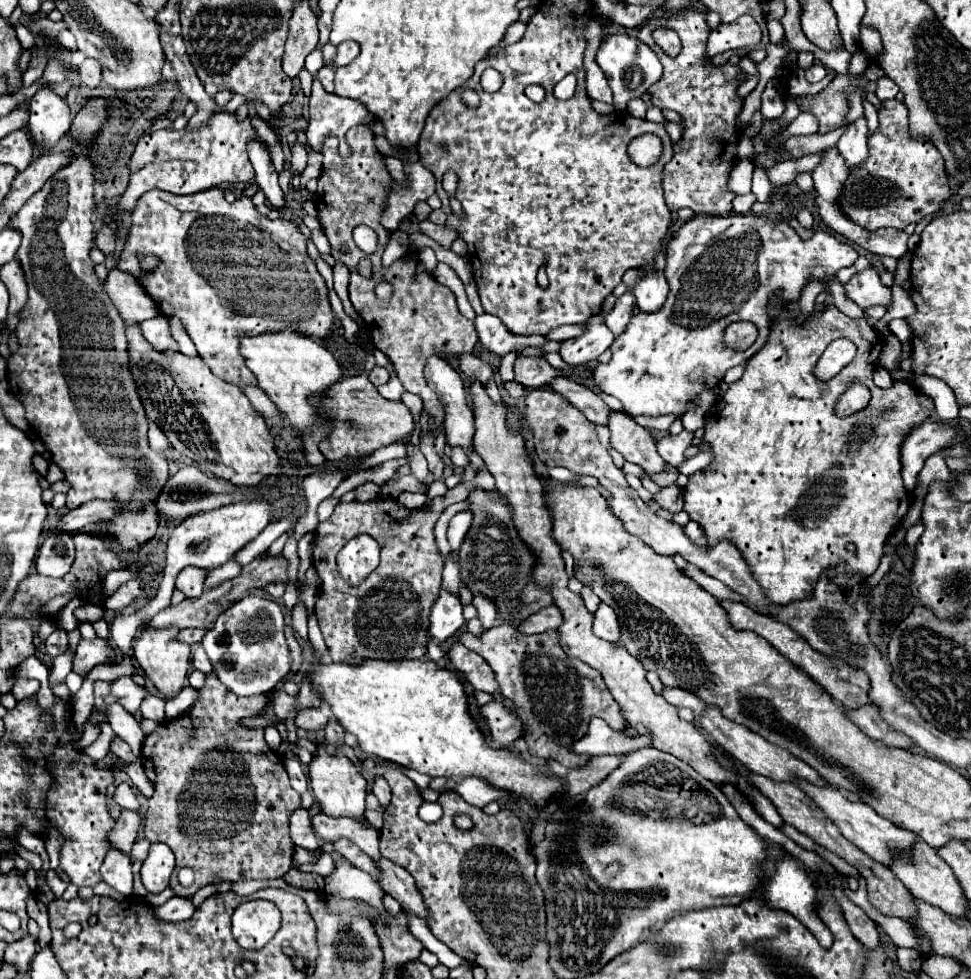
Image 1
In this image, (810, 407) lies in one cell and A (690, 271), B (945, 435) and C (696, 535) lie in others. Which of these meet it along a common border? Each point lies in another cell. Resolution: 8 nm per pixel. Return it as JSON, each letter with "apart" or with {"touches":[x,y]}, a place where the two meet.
{"A":{"touches":[763,345]},"B":{"touches":[899,457]},"C":{"touches":[702,530]}}

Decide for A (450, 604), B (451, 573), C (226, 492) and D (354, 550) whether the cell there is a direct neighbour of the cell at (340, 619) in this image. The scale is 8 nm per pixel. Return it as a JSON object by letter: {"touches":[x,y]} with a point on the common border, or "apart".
{"A":{"touches":[430,612]},"B":{"touches":[441,574]},"C":"apart","D":{"touches":[371,571]}}

